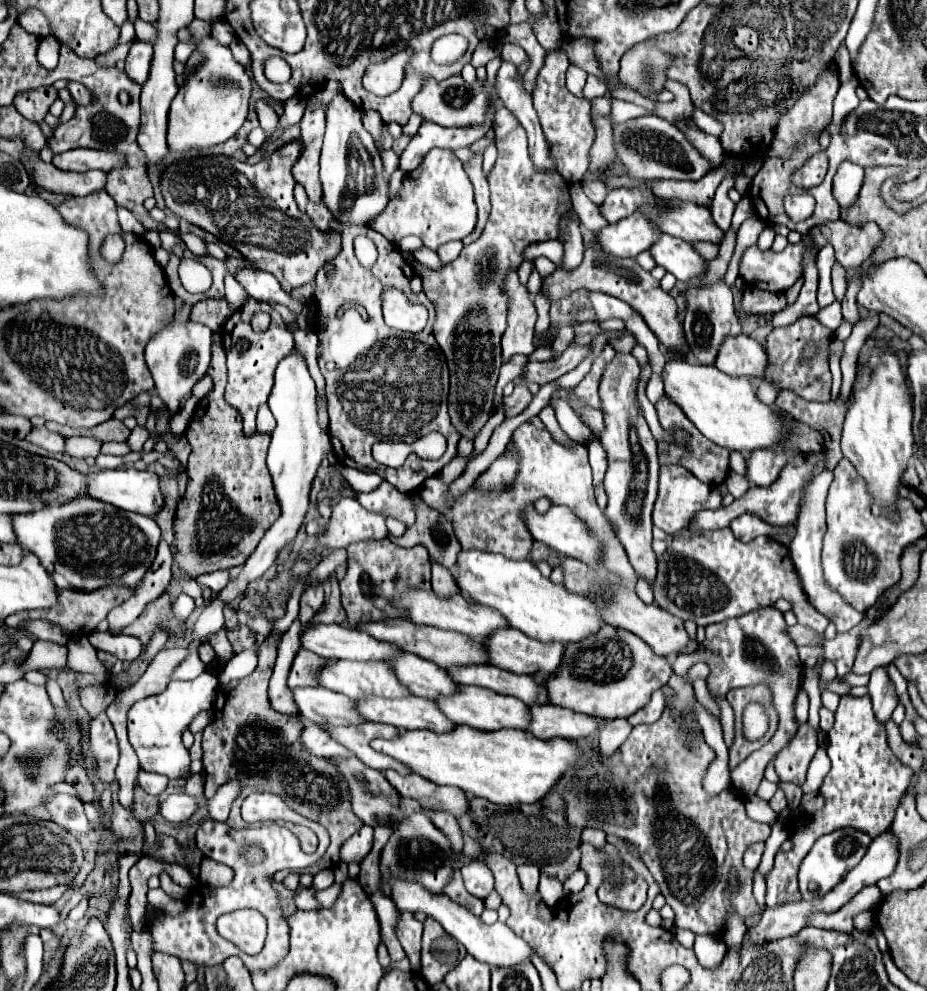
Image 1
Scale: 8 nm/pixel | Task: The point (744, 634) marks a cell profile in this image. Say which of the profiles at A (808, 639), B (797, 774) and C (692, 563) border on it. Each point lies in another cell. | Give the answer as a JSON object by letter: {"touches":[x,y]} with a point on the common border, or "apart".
{"A":{"touches":[791,638]},"B":{"touches":[787,744]},"C":{"touches":[740,615]}}

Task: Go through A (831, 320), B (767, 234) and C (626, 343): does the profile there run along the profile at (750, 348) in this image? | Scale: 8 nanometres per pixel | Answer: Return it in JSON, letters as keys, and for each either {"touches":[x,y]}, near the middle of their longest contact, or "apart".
{"A":"apart","B":"apart","C":"apart"}

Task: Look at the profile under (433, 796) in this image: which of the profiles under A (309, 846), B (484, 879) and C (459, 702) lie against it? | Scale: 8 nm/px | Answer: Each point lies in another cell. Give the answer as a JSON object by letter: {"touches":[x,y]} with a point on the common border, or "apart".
{"A":"apart","B":"apart","C":"apart"}

